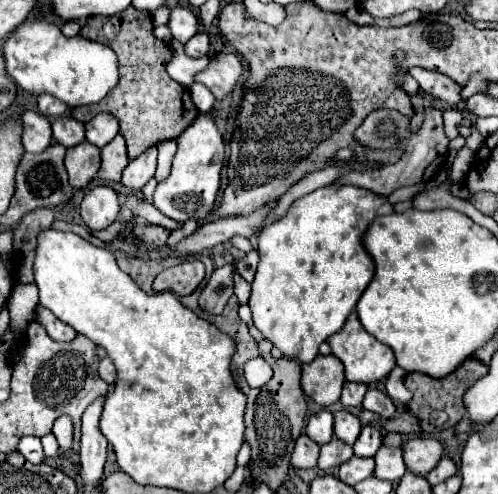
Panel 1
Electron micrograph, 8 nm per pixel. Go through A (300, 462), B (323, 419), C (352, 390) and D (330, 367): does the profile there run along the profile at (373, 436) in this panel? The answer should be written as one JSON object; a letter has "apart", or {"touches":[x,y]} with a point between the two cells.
{"A":"apart","B":"apart","C":"apart","D":"apart"}

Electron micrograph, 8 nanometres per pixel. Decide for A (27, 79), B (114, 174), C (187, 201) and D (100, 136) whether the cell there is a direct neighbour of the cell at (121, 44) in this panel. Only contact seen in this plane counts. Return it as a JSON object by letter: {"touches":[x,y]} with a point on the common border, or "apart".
{"A":{"touches":[116,65]},"B":{"touches":[125,144]},"C":{"touches":[188,126]},"D":{"touches":[111,116]}}

